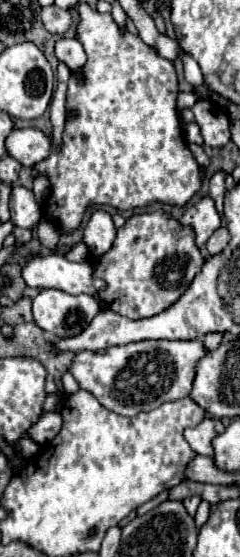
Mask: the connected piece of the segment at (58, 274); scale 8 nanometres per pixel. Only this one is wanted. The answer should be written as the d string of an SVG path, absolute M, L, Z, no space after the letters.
M46 255L46 257L34 257L24 269L22 277L28 287L38 289L60 289L70 295L86 293L96 297L102 289L106 289L104 281L98 281L94 277L94 265L88 261L74 263L68 261L64 255Z

